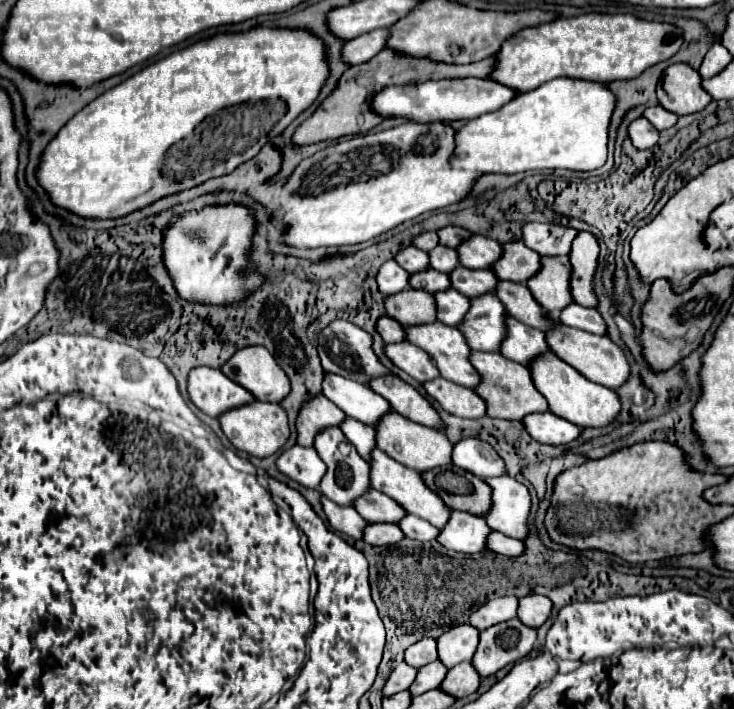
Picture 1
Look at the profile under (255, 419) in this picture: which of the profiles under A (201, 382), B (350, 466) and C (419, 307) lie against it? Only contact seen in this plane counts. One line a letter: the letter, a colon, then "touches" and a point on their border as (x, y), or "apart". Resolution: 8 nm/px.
A: touches (236, 406)
B: apart
C: apart

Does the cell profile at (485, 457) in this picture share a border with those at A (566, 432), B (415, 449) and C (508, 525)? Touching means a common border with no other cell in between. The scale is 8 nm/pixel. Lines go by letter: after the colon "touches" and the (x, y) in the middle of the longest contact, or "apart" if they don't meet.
A: apart
B: touches (451, 455)
C: touches (494, 476)

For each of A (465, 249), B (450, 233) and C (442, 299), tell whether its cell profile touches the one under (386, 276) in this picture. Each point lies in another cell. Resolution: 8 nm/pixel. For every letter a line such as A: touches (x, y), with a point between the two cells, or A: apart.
A: apart
B: apart
C: apart

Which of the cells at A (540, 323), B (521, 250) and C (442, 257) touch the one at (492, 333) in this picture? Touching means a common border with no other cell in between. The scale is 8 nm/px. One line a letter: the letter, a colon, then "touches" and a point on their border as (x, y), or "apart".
A: touches (501, 302)
B: apart
C: apart

